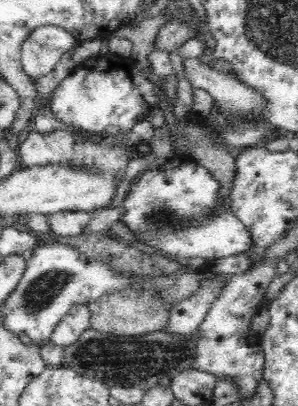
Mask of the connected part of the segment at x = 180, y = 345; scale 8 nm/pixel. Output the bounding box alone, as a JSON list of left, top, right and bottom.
[62,327,200,390]

